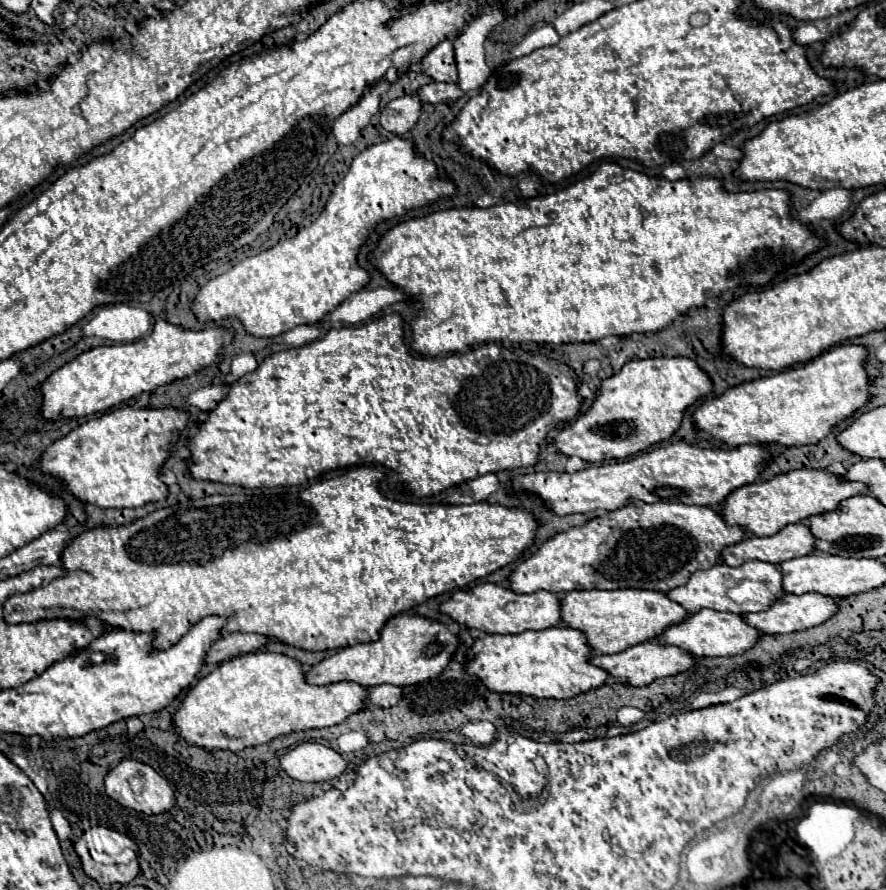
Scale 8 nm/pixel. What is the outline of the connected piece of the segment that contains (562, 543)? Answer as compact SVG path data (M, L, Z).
M632 501L626 507L608 511L580 527L556 533L538 551L522 561L508 577L514 593L550 591L564 595L572 589L652 589L668 593L684 585L698 569L718 563L724 547L744 537L740 527L728 527L722 517L700 505L644 503Z

